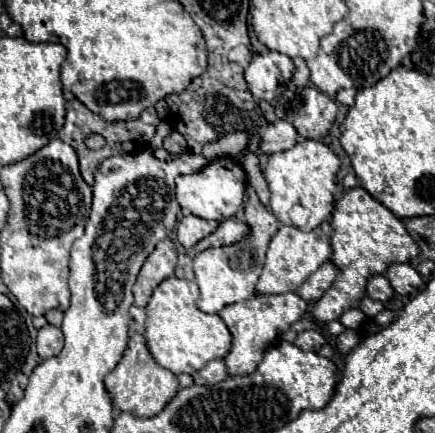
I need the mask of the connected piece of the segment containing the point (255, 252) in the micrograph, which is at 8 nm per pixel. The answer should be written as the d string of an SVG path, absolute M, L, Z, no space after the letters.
M252 189L248 191L248 201L244 205L244 215L246 215L244 217L246 225L250 227L250 233L244 239L240 239L238 243L226 245L226 247L206 249L206 251L194 255L194 273L196 273L196 283L200 287L198 307L204 313L218 313L226 305L246 301L256 293L256 281L262 273L268 241L278 231L280 223L272 215L272 211L266 205L260 203L258 195Z

